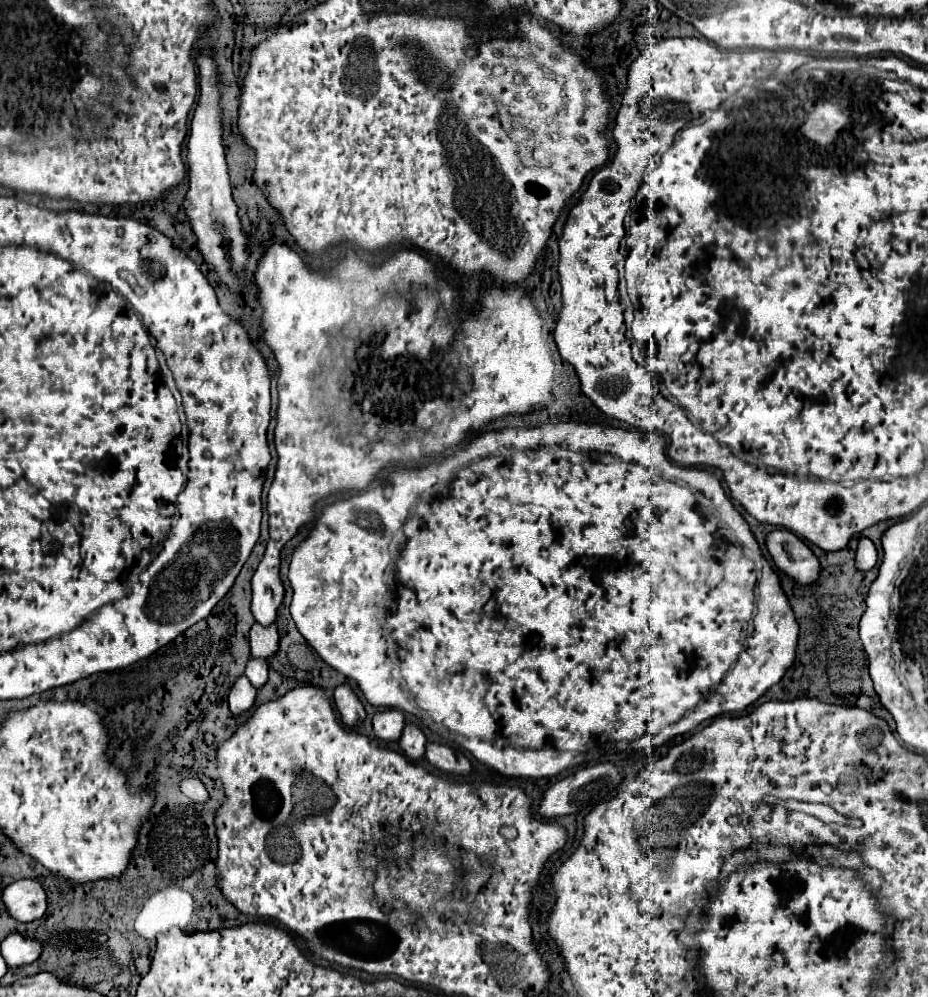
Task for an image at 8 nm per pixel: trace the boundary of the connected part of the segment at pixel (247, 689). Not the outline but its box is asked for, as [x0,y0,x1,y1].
[229,675,257,717]

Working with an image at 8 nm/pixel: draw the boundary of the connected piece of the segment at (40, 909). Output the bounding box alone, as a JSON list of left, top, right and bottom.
[3,879,47,923]

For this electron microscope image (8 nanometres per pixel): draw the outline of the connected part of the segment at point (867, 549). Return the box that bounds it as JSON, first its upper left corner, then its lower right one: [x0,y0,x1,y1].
[855,537,877,571]

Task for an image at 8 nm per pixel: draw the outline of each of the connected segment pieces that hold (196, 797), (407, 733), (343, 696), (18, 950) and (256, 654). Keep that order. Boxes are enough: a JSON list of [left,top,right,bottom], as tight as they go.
[[179,779,209,803],[399,725,425,761],[333,685,365,727],[1,933,43,967],[249,625,279,659]]

